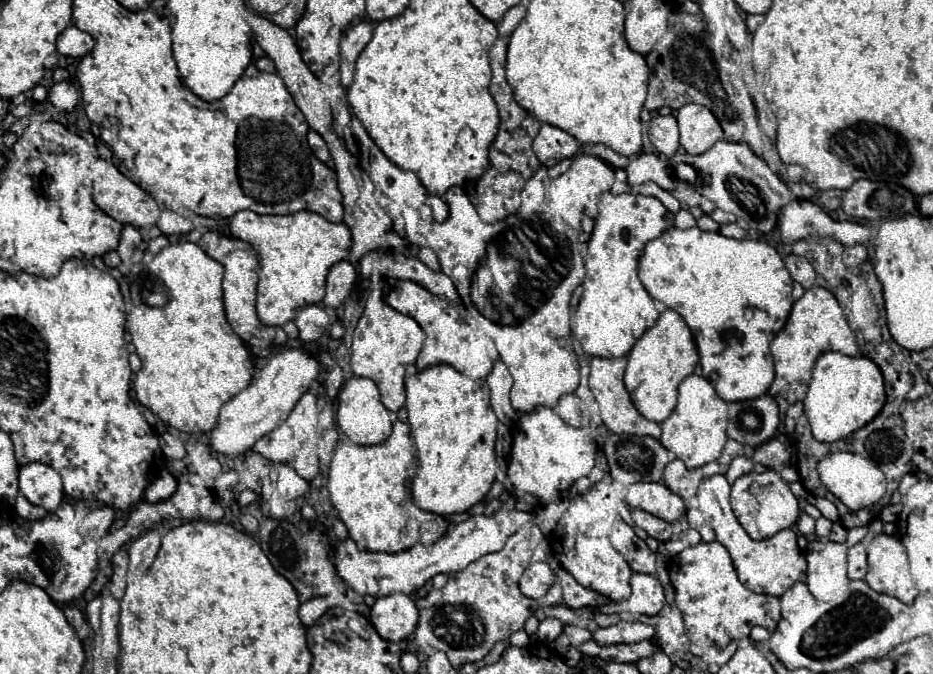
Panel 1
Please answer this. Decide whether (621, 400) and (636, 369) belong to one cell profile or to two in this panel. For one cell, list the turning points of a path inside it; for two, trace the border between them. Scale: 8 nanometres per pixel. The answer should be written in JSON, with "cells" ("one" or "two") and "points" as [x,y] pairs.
{"cells":"two","points":[[627,357],[628,363],[624,382],[627,391],[631,394],[635,407],[637,407],[639,413],[645,419],[661,424]]}

